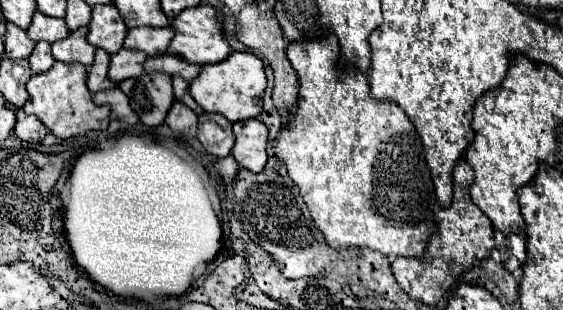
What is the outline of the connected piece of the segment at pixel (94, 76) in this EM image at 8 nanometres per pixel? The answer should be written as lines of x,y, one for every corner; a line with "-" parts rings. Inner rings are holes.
96,50
96,58
94,64
88,70
88,88
90,92
98,92
98,90
108,90
112,86
116,86
110,78
108,78
108,66
110,66
110,54
106,50

